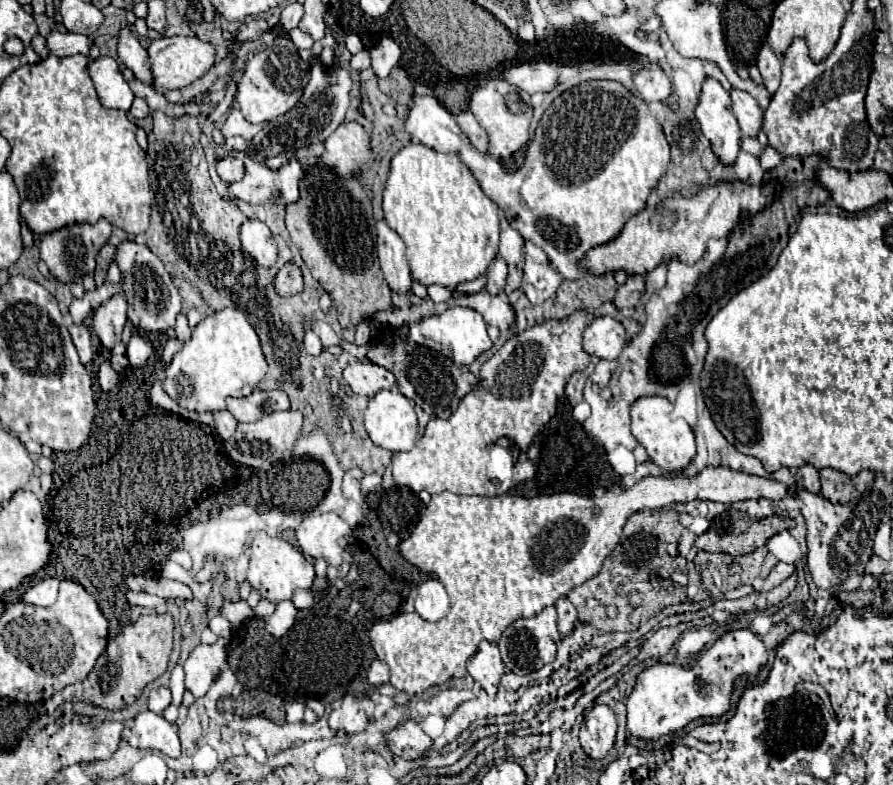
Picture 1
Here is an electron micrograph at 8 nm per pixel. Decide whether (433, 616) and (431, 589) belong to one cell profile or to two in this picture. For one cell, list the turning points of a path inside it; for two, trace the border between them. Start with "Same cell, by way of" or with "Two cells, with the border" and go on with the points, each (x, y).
Same cell, by way of (437, 609)

